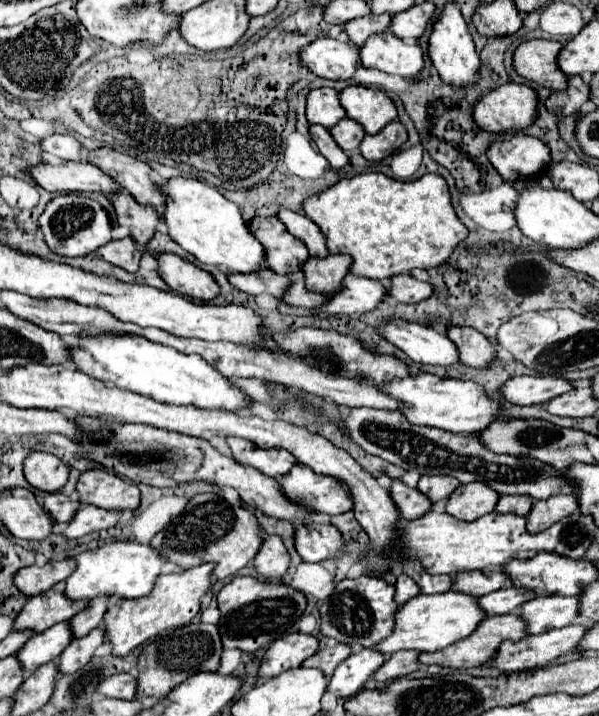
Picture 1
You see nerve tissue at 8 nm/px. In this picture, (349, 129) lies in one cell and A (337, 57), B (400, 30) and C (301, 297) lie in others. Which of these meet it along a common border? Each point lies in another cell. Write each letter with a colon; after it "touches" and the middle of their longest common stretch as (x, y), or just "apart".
A: apart
B: apart
C: apart

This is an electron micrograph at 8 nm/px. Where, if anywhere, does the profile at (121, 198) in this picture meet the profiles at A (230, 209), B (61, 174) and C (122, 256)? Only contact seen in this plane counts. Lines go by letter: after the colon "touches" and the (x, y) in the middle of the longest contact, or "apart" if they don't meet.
A: touches (157, 213)
B: touches (113, 191)
C: touches (133, 240)

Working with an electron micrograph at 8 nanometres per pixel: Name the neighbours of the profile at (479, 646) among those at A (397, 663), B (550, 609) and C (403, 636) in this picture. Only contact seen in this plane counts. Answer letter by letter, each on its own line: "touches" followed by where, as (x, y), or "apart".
A: touches (419, 659)
B: touches (525, 622)
C: touches (456, 641)

